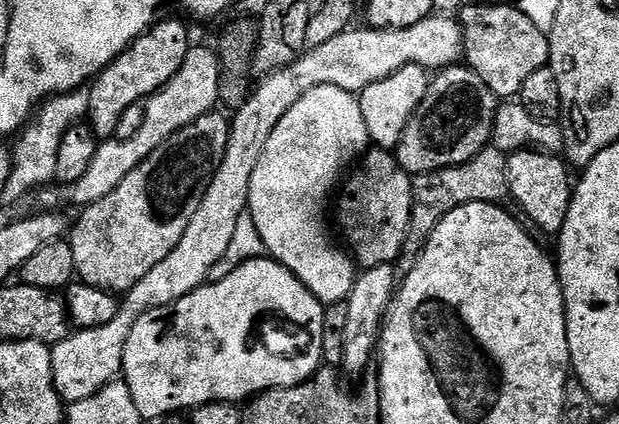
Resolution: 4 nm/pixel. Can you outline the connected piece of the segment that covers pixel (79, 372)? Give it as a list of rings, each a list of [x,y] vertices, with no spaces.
[[[432,16],[409,28],[397,28],[396,30],[355,29],[342,30],[340,34],[333,36],[333,40],[325,40],[325,44],[321,44],[321,48],[313,48],[313,52],[299,58],[292,66],[266,75],[260,81],[263,83],[260,86],[258,83],[252,89],[251,94],[240,105],[243,107],[236,112],[235,118],[233,114],[230,119],[231,135],[229,136],[229,144],[225,148],[225,160],[221,160],[221,168],[217,168],[209,188],[205,188],[205,196],[201,196],[201,204],[197,204],[197,212],[193,212],[193,220],[189,220],[189,228],[185,228],[185,236],[181,236],[177,248],[173,248],[173,252],[169,252],[169,256],[165,256],[165,260],[158,262],[148,274],[141,276],[141,280],[137,284],[133,284],[131,290],[122,295],[117,316],[113,316],[113,320],[109,320],[109,324],[101,324],[101,328],[91,328],[90,330],[76,329],[68,338],[51,347],[53,384],[64,403],[70,404],[85,400],[122,375],[123,353],[127,337],[133,324],[137,324],[137,320],[141,320],[141,316],[145,316],[145,312],[153,312],[162,306],[172,306],[177,300],[189,296],[207,282],[213,264],[217,264],[217,260],[221,260],[221,256],[225,256],[225,252],[229,249],[229,244],[233,240],[233,232],[237,228],[237,220],[241,220],[241,216],[248,213],[249,184],[253,180],[253,168],[257,168],[257,160],[261,160],[261,152],[265,152],[265,143],[268,142],[273,128],[277,128],[281,116],[285,116],[285,112],[289,112],[289,108],[293,108],[293,104],[297,104],[297,100],[301,100],[301,96],[305,92],[309,92],[313,88],[332,86],[358,95],[369,84],[377,84],[377,80],[385,80],[389,76],[393,76],[393,72],[406,66],[421,66],[428,72],[438,72],[446,67],[456,65],[461,58],[461,27],[454,17]]]

